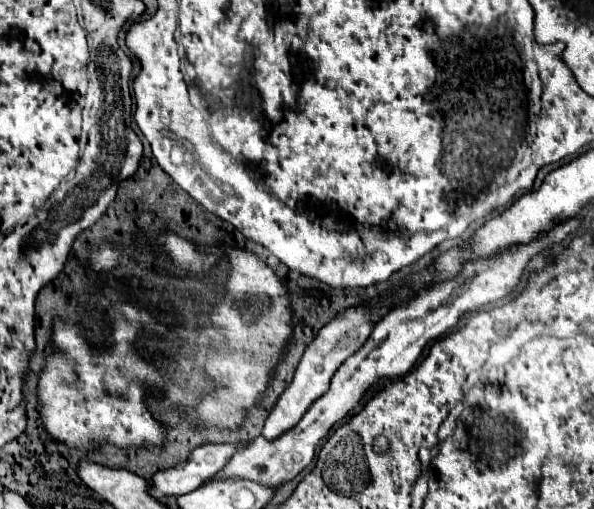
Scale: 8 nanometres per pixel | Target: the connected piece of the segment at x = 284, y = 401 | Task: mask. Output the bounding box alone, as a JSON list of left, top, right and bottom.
[261,314,373,442]

